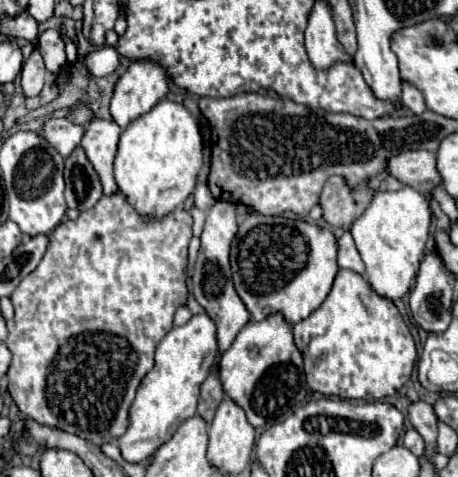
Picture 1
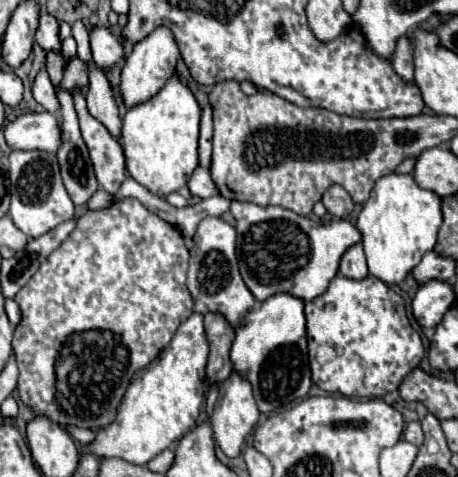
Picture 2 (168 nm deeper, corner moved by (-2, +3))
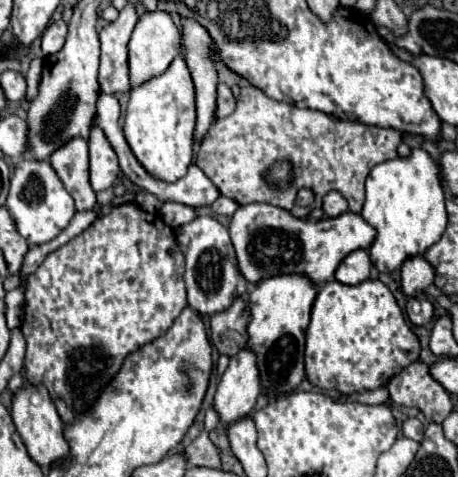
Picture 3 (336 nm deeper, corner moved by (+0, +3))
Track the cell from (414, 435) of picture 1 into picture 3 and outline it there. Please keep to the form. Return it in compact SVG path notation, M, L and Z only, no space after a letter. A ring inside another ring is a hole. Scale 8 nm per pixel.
M409 417L409 419L405 419L401 431L403 431L405 437L409 437L409 439L413 439L413 441L421 441L421 439L423 439L423 431L425 431L425 427L423 427L423 423L421 423L419 419Z

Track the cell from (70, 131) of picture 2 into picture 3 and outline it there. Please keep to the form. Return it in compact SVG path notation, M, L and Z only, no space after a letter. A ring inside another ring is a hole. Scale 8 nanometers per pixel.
M77 137L69 141L69 145L63 145L57 153L53 153L49 163L75 199L77 211L87 211L97 205L95 191L89 183L89 153L85 139Z

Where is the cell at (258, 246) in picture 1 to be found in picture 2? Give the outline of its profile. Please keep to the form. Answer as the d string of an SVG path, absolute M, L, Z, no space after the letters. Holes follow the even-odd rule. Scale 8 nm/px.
M233 201L231 213L237 221L237 257L241 277L257 301L277 293L289 293L303 301L323 295L329 281L337 275L339 259L347 247L361 241L361 233L347 219L315 225L309 217L283 207L261 207L255 203Z

